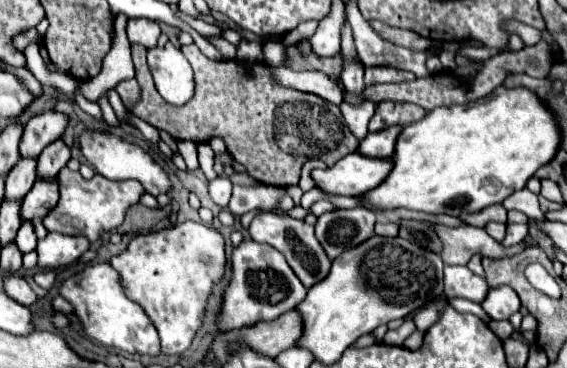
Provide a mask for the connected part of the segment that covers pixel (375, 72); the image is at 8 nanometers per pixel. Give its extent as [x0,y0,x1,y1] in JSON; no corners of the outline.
[365,67,415,85]

